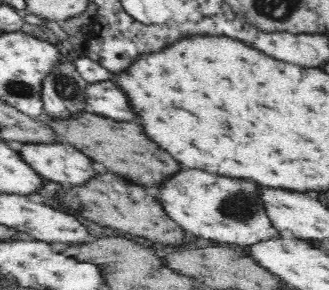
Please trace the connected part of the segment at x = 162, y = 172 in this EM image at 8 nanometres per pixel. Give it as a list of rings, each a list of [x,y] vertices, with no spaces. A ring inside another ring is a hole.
[[[87,111],[71,119],[45,117],[46,122],[54,128],[57,141],[67,141],[86,152],[96,162],[104,163],[106,169],[101,167],[104,171],[108,171],[108,169],[124,171],[124,173],[118,173],[118,175],[122,175],[122,177],[126,177],[134,183],[148,185],[148,187],[160,185],[168,177],[172,177],[174,173],[180,171],[178,161],[174,161],[168,151],[164,151],[158,143],[154,143],[148,137],[144,125],[122,123],[122,121],[114,121],[114,119],[100,117],[98,114],[88,113]]]

